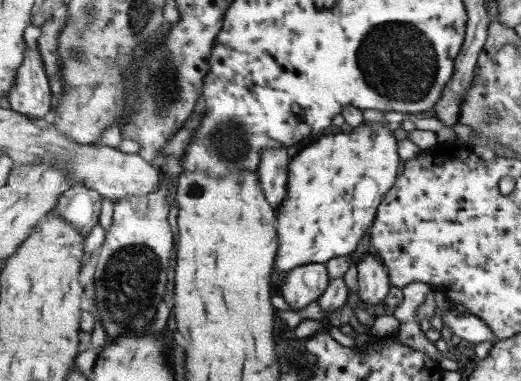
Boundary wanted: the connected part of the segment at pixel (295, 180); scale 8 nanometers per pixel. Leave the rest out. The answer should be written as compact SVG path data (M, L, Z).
M366 122L356 130L336 135L325 135L302 149L292 160L289 169L287 199L278 208L278 229L281 251L278 254L276 277L288 277L290 271L310 264L326 264L331 259L354 253L364 235L370 233L377 221L379 207L385 203L389 192L397 185L404 169L401 141L390 127Z

